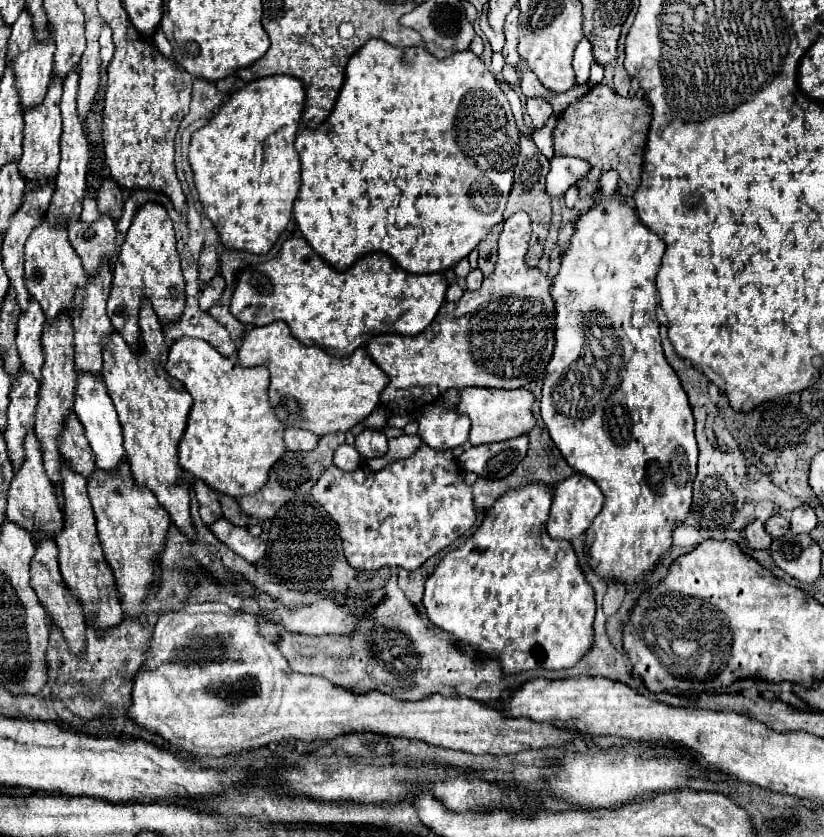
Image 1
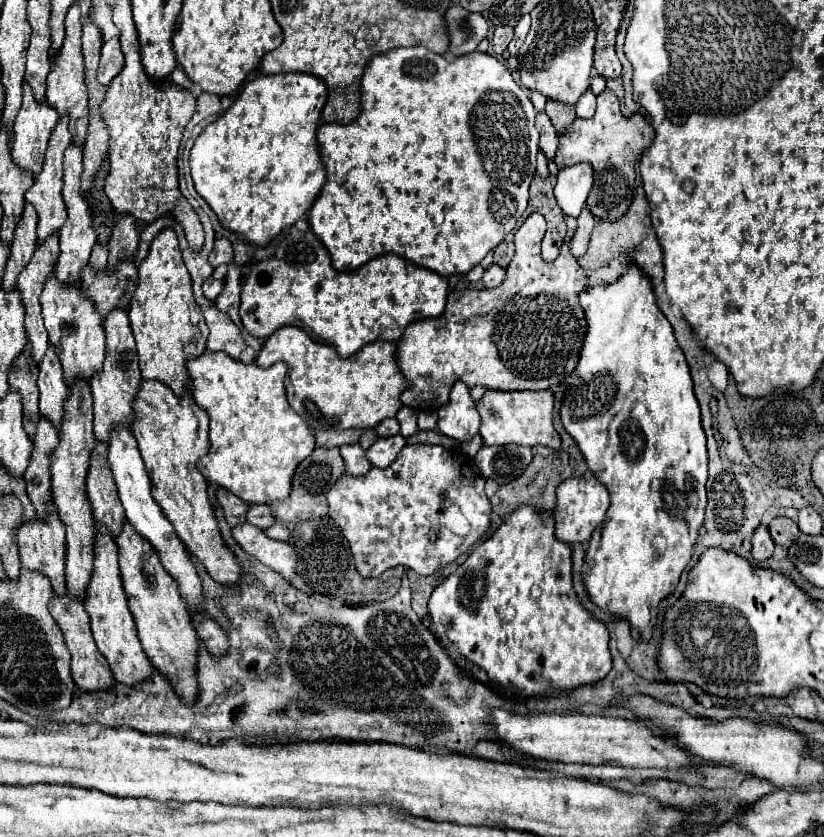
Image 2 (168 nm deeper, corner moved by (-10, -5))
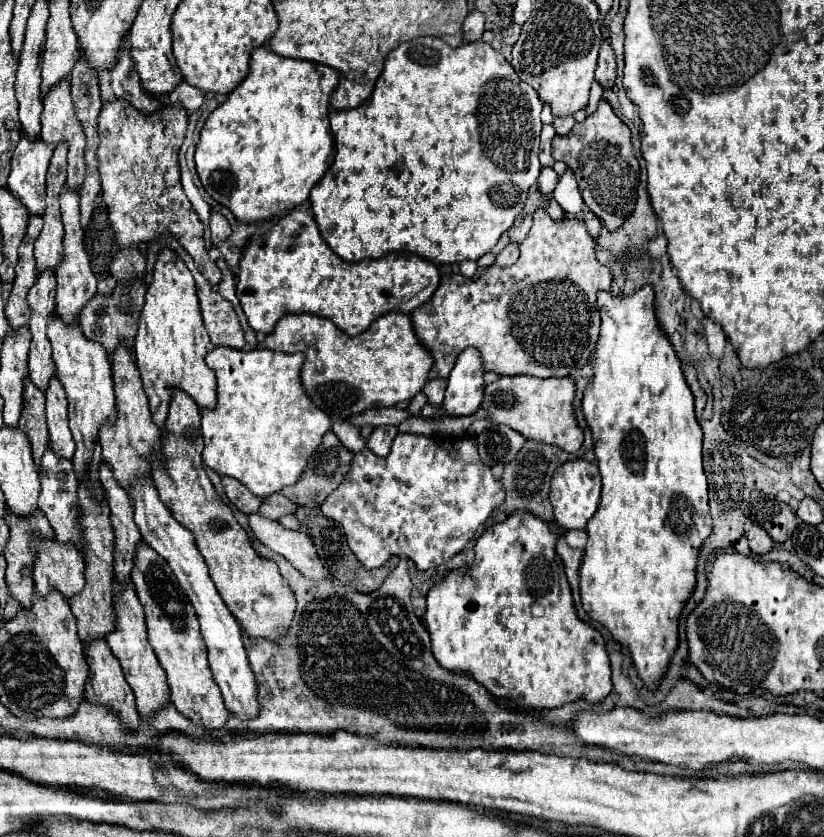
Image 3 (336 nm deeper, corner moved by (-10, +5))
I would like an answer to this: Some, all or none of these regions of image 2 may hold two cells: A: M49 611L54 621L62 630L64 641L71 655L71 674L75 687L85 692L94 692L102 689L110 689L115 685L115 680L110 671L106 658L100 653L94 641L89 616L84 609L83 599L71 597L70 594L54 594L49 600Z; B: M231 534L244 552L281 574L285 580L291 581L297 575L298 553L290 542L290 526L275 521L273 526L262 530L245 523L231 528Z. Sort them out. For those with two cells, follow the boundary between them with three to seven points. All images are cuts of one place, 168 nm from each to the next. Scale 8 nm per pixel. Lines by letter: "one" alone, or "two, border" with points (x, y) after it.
A: one
B: two, border (263, 530), (266, 535), (272, 538), (289, 541)

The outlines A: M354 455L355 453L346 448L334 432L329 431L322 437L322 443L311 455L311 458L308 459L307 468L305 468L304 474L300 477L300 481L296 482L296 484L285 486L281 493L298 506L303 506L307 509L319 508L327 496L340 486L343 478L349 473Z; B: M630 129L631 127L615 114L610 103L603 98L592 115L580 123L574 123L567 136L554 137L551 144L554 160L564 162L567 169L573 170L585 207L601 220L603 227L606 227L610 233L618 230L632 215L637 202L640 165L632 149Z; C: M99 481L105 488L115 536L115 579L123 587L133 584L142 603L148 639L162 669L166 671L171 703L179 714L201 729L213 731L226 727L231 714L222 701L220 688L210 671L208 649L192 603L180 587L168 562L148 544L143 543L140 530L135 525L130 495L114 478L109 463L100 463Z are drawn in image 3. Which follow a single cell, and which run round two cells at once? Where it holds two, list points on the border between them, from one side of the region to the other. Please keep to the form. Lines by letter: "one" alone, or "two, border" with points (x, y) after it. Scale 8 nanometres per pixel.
A: one
B: one
C: two, border (142, 541), (135, 547), (130, 574), (132, 583)

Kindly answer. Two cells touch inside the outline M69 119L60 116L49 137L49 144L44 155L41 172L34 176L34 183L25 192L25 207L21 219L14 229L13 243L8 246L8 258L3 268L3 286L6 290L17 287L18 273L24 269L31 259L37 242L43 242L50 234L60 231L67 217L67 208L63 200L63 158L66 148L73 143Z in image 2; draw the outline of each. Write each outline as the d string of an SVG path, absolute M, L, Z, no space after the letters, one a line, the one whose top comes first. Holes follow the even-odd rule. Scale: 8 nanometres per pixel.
M60 116L49 137L49 144L44 155L41 172L34 176L34 183L25 192L25 201L30 202L37 212L37 242L43 242L50 234L60 231L67 217L67 208L63 200L63 158L66 148L73 143L69 119Z
M25 201L21 219L14 229L13 243L8 246L8 258L3 268L3 286L6 290L17 287L18 273L24 269L31 259L37 243L38 215L34 206Z

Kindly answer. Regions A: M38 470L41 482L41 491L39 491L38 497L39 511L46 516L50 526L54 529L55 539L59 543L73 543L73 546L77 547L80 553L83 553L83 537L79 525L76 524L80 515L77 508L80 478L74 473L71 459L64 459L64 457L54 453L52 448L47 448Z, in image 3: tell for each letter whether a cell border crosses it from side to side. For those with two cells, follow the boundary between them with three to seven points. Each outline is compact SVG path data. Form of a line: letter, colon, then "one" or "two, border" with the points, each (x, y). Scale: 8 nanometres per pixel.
A: one

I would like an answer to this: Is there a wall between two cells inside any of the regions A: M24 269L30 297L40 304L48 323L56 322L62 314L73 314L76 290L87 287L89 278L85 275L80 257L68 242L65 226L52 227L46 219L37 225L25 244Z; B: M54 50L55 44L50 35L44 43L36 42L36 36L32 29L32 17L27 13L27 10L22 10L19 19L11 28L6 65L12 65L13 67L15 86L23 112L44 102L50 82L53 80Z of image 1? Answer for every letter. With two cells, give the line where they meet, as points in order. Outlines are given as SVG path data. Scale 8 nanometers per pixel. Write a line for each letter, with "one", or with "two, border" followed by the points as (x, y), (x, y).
A: one
B: one

